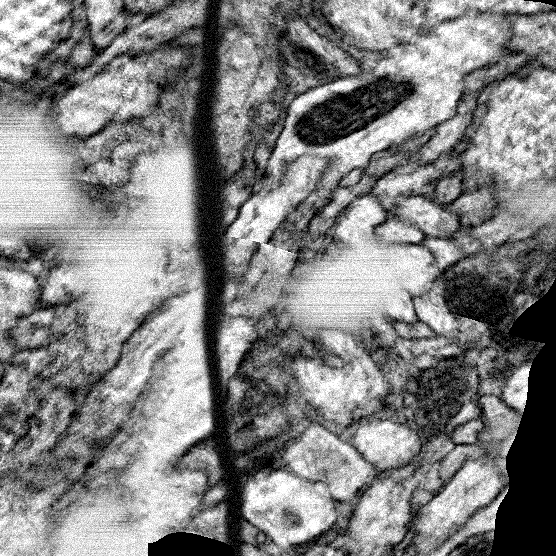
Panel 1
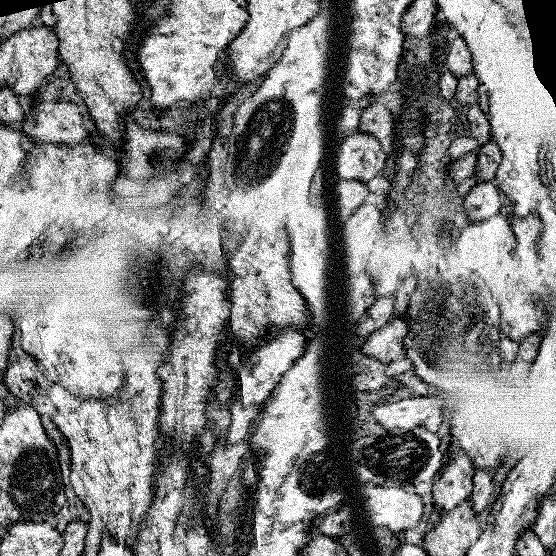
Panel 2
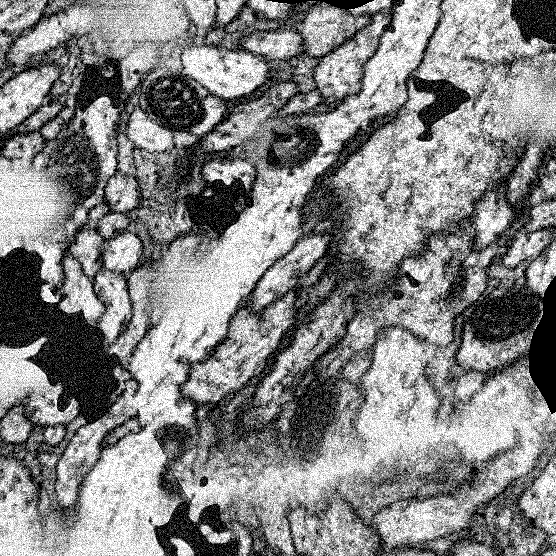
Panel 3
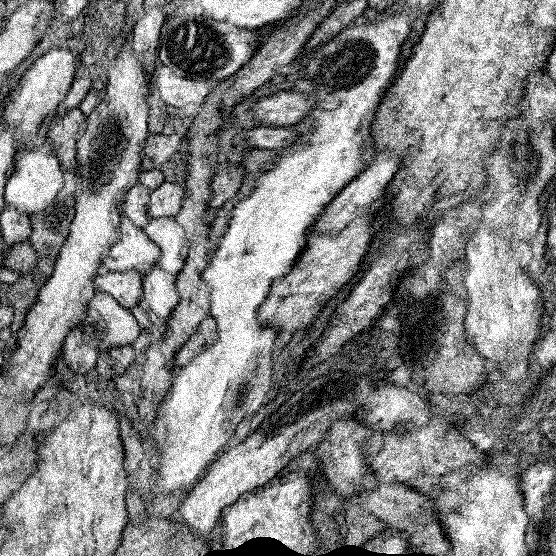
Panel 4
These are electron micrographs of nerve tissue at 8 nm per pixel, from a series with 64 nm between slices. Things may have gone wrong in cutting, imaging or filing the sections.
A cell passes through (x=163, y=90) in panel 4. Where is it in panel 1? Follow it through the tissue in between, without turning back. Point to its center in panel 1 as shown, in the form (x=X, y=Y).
(x=389, y=444)

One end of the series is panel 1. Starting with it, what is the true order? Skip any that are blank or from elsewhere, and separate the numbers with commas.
1, 2, 3, 4

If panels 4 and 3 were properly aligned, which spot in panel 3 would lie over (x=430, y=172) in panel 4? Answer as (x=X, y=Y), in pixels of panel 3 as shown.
(x=353, y=266)

